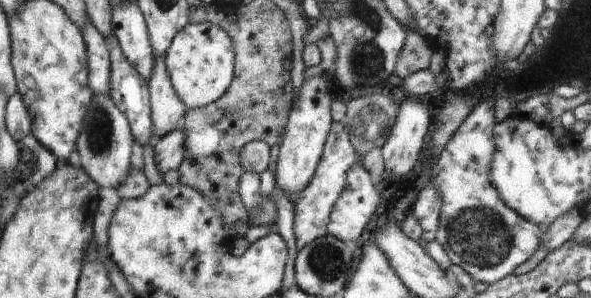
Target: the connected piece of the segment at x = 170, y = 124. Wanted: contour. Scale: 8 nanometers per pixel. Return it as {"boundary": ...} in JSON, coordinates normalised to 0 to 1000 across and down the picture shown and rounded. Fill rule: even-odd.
{"boundary":[[[269,195],[266,235],[259,235],[259,262],[250,268],[259,423],[262,423],[259,463],[264,470],[293,440],[310,436],[310,396],[318,376],[318,362],[299,322],[286,252],[281,198]]]}

